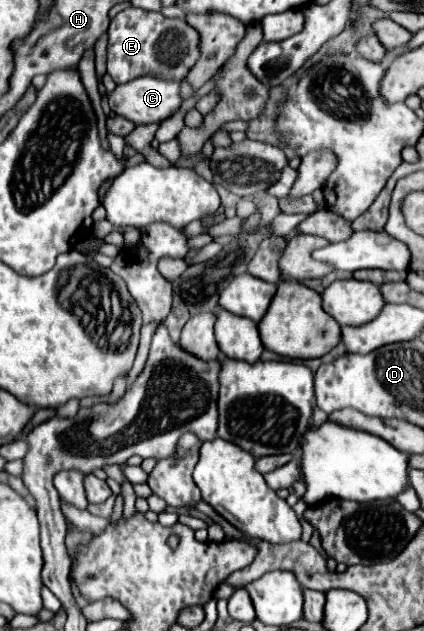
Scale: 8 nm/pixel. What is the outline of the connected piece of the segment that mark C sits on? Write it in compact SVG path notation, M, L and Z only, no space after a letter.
M142 76L136 78L128 84L116 86L116 90L110 94L110 108L126 116L128 120L136 124L152 124L152 122L162 122L164 118L170 118L174 112L178 112L184 104L184 98L180 94L180 80L164 80L164 78L154 78L154 76Z

